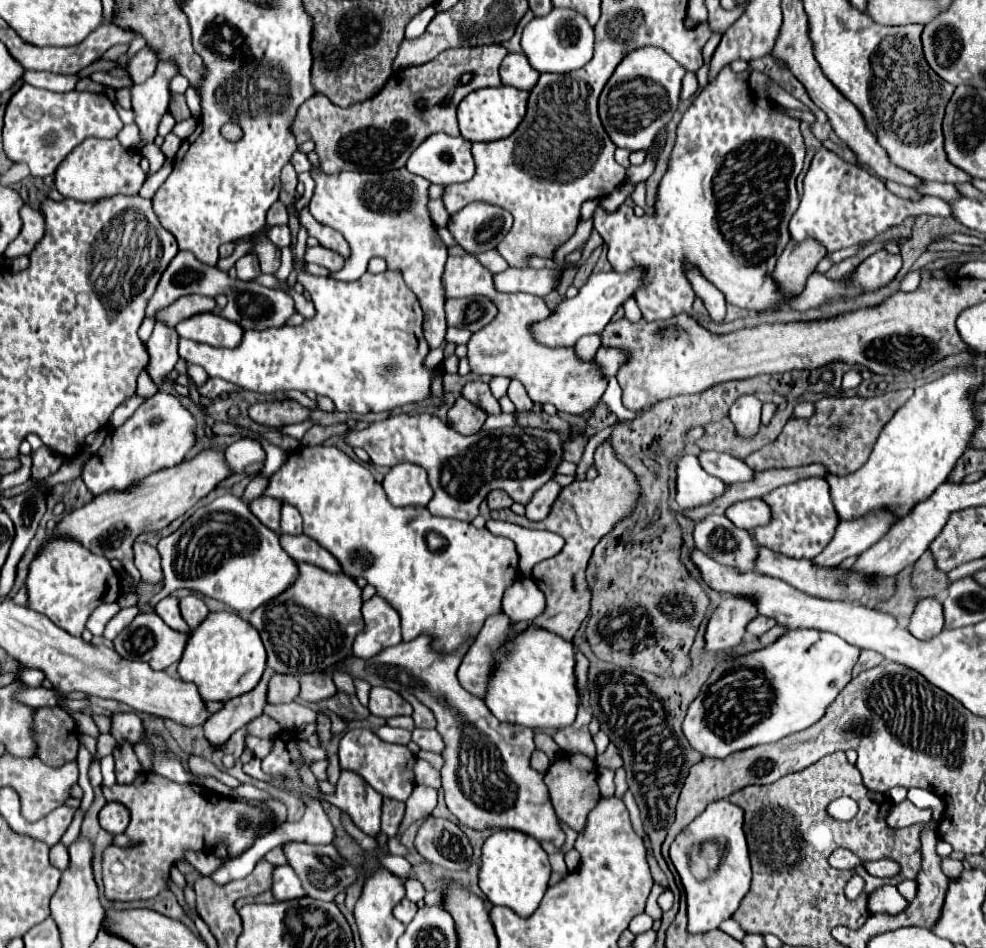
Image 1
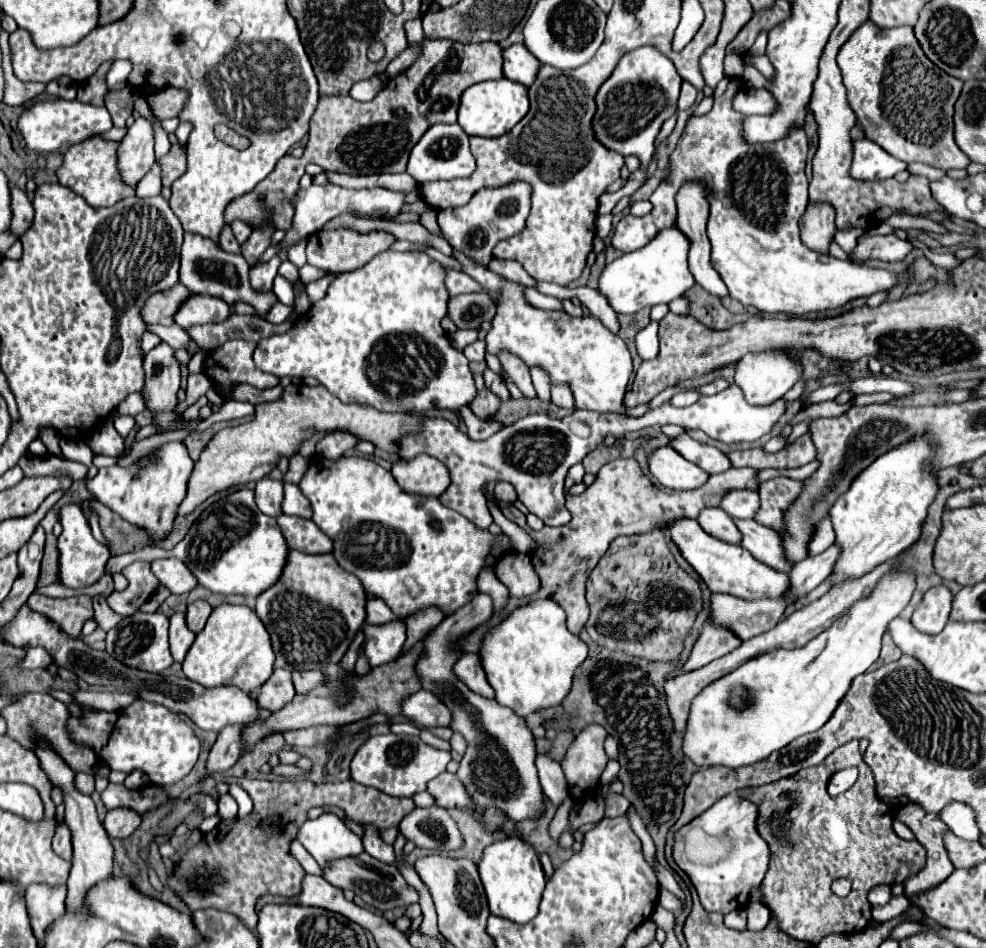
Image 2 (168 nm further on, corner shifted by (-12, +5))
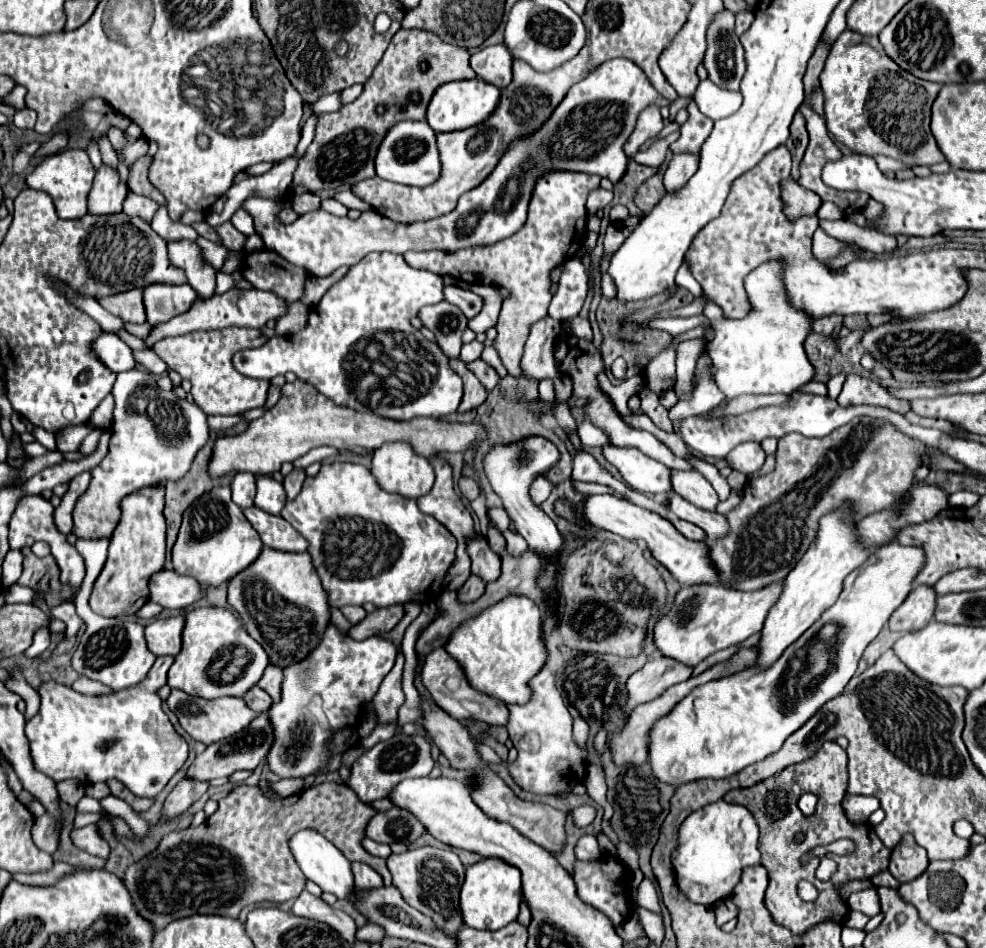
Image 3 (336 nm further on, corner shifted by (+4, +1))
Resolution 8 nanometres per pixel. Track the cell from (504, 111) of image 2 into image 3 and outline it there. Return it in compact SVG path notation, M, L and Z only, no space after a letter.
M482 78L450 82L450 84L446 82L434 92L432 102L428 106L426 122L434 128L434 132L452 132L452 130L472 128L472 126L488 120L488 116L492 116L498 100L500 100L500 90L496 86L484 82Z

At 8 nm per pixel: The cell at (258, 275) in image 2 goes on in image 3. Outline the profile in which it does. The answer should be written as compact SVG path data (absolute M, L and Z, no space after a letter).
M232 288L224 294L218 294L218 296L208 298L208 300L196 300L192 304L192 308L188 312L184 312L182 316L176 316L164 324L154 326L152 334L144 342L146 342L146 346L152 346L154 342L158 342L166 336L180 336L180 334L188 334L188 332L196 332L196 330L214 330L214 328L228 328L228 326L260 328L268 320L280 318L284 312L286 312L286 300L280 296L274 298L272 292L264 292L258 288L252 288L252 290Z

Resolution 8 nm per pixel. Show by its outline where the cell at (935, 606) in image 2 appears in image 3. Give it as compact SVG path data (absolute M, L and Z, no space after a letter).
M916 586L904 604L896 608L896 612L888 620L888 628L894 632L912 632L928 626L934 618L936 594L930 586Z

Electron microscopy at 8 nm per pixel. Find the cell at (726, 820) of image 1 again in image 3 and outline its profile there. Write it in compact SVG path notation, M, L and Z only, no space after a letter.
M724 800L712 802L696 812L692 812L682 826L678 828L678 848L672 852L672 866L676 872L676 884L688 900L704 906L714 906L714 902L720 902L728 898L734 890L734 886L742 878L742 870L748 866L760 864L760 852L758 852L758 826L754 816L748 812L748 808L740 804L728 804Z

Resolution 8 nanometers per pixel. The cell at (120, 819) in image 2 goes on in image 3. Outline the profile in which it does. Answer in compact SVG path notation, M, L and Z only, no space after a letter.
M90 824L90 826L84 826L84 828L76 828L72 832L72 840L78 848L90 852L90 854L96 854L96 856L102 856L102 858L108 858L108 852L110 852L110 846L108 842L102 838L100 830L96 824Z

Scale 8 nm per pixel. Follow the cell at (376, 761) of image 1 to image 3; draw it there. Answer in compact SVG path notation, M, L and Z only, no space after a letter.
M398 734L392 736L386 742L378 742L374 748L366 750L350 770L350 778L346 780L346 786L356 792L356 796L370 804L380 798L388 798L392 788L400 784L406 778L422 778L428 776L430 770L434 768L434 760L430 756L430 742L422 736L406 736Z

